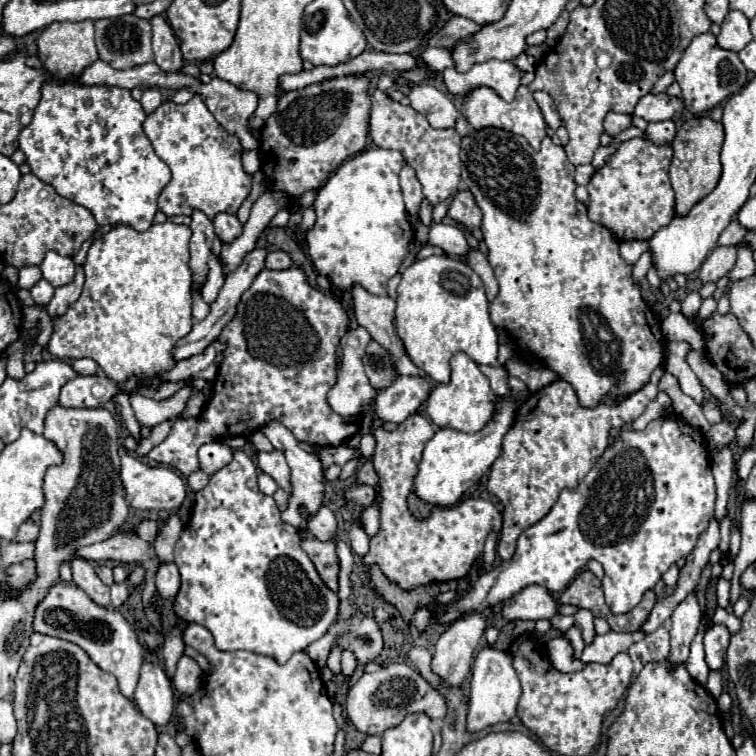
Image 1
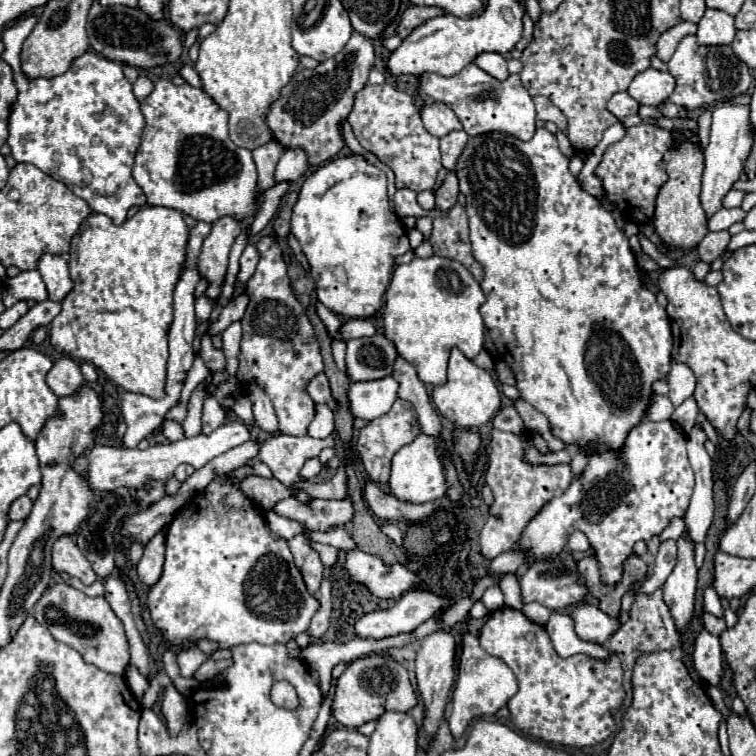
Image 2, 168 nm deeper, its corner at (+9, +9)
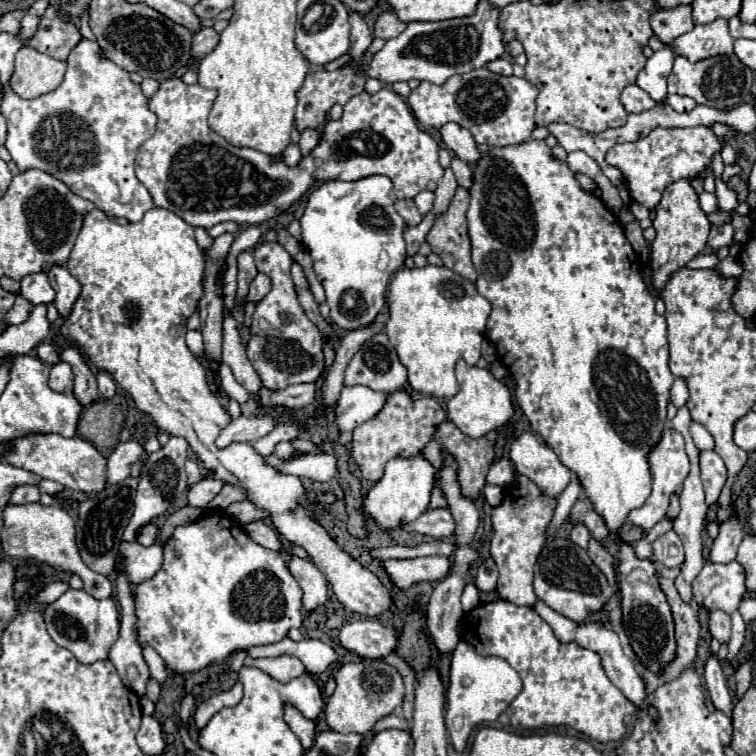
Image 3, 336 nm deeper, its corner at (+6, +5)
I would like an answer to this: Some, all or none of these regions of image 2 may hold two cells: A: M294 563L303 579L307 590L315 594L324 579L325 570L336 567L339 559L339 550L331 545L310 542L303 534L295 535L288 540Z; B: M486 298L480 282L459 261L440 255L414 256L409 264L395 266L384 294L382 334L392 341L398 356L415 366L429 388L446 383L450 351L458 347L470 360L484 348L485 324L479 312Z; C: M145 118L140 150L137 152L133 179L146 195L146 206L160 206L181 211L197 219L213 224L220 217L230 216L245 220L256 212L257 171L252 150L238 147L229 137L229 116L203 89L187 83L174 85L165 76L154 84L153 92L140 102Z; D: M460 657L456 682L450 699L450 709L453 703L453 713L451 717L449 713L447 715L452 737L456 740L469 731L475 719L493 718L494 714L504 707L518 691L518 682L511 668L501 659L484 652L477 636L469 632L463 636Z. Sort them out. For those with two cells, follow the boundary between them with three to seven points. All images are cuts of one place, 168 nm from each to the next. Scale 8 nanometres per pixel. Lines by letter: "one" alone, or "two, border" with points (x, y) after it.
A: two, border (310, 542), (310, 546), (318, 554), (325, 569)
B: one
C: one
D: one

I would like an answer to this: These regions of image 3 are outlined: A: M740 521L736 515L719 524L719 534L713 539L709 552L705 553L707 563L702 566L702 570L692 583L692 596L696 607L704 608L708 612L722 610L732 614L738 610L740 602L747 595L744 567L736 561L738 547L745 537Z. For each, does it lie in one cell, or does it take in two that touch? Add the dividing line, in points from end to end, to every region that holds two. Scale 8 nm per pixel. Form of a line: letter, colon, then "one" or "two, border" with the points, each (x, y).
A: two, border (735, 560), (725, 563), (707, 562)

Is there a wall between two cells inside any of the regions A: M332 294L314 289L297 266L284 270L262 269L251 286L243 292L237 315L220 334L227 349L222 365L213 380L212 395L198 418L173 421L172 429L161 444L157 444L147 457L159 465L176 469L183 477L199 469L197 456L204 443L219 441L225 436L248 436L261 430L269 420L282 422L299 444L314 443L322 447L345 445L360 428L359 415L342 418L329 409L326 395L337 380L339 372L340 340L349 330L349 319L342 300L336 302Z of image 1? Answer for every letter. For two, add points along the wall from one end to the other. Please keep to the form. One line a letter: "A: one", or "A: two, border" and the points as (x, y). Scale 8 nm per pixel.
A: one

